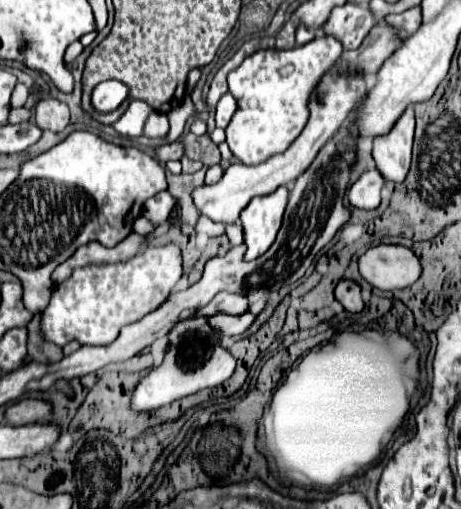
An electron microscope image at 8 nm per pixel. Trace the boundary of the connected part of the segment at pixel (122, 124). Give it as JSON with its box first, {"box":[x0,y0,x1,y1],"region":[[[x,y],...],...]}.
{"box":[112,100,152,138],"region":[[[132,100],[128,110],[124,112],[124,116],[112,124],[112,128],[120,134],[120,136],[128,136],[128,138],[140,138],[144,136],[144,124],[148,120],[148,116],[152,114],[152,108],[142,102],[142,100]]]}

